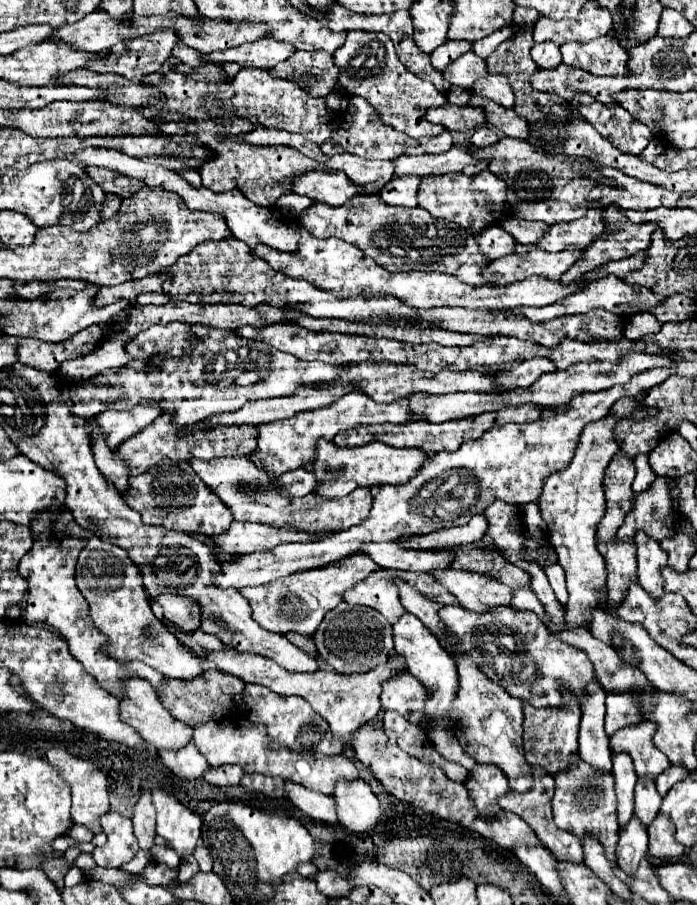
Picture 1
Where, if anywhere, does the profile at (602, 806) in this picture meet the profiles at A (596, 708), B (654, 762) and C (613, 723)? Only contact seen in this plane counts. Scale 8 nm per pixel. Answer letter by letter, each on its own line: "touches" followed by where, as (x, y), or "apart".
A: touches (591, 765)
B: apart
C: apart

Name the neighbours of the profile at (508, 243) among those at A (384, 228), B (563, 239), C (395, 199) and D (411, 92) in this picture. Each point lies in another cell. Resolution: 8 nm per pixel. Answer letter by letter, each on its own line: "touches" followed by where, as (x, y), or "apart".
A: touches (479, 249)
B: apart
C: apart
D: apart

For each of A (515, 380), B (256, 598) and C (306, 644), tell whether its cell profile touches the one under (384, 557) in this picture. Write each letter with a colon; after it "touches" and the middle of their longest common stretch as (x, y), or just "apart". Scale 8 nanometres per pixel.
A: apart
B: touches (369, 557)
C: apart

